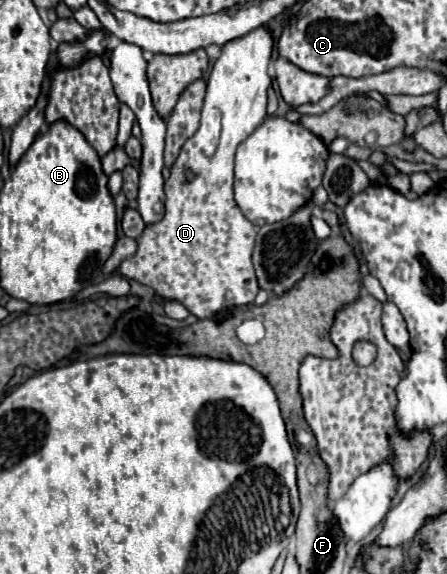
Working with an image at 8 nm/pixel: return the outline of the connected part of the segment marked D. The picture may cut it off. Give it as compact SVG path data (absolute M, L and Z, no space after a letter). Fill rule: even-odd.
M259 27L241 39L233 39L223 45L221 57L215 61L209 81L207 95L201 111L201 125L193 137L189 137L165 181L165 215L153 225L145 225L137 237L137 253L125 259L119 267L123 277L135 279L147 287L153 287L161 297L183 303L197 319L209 319L217 311L249 305L259 293L255 269L251 263L255 225L239 211L233 199L233 159L235 149L243 143L267 117L267 89L271 77L267 73L273 51L273 39L267 27Z

